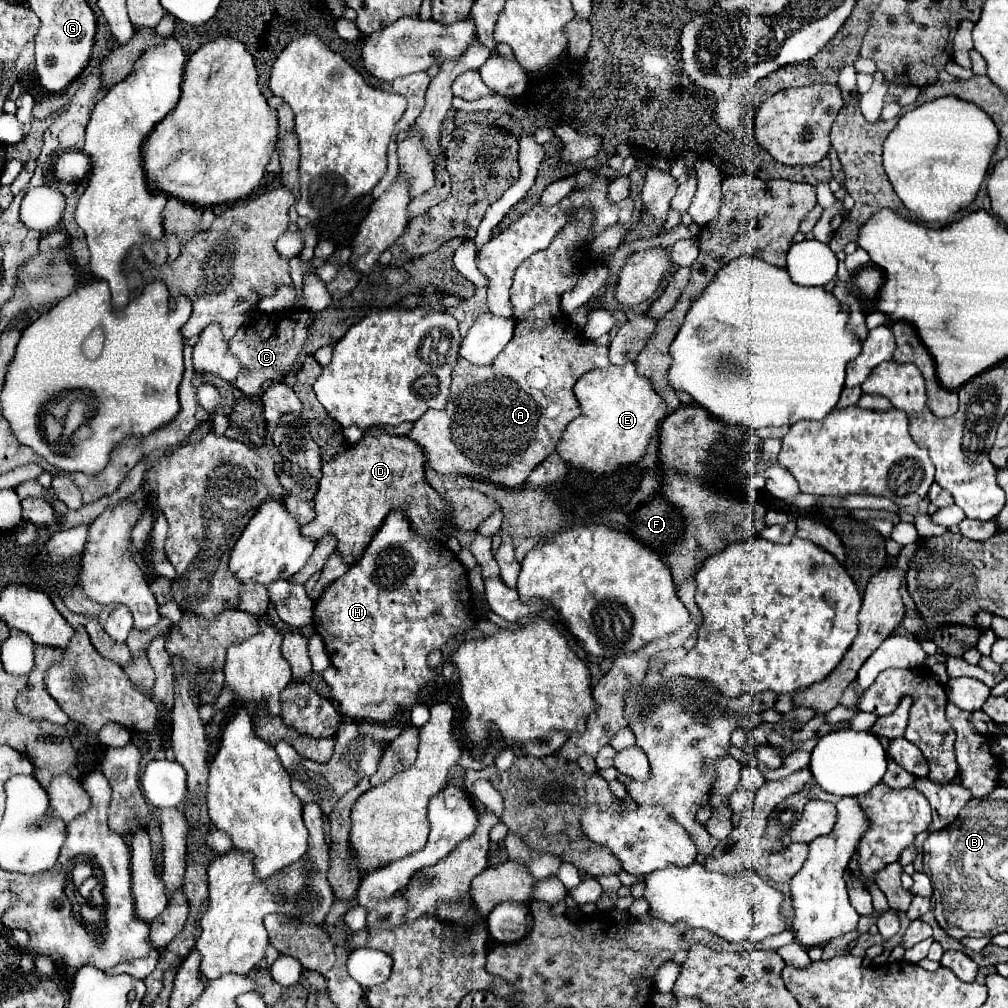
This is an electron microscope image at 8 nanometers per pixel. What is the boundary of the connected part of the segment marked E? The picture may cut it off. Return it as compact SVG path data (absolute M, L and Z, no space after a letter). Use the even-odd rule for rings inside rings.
M628 362L624 366L594 368L594 370L586 372L584 376L580 376L580 380L576 380L572 390L574 390L574 396L576 396L582 412L568 424L568 428L564 428L554 452L558 456L562 456L562 460L566 464L570 464L574 468L584 468L584 470L590 470L596 474L610 474L620 466L638 462L644 456L658 422L664 416L666 404L654 392L652 384L636 372L636 366L632 362Z

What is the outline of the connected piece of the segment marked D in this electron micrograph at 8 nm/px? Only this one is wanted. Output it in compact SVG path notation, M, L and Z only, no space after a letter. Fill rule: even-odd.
M370 428L356 446L322 464L320 488L314 496L316 518L304 524L300 532L312 540L332 534L336 538L336 552L352 566L364 554L384 518L400 508L416 534L433 540L440 528L450 528L450 534L458 538L462 548L468 548L474 534L454 530L450 524L440 522L442 510L448 506L424 480L424 460L424 452L410 438L390 436L378 428Z

